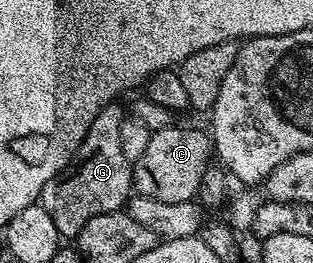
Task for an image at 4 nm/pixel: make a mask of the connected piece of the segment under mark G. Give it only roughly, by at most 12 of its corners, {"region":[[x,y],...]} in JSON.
{"region":[[114,101],[40,205],[63,237],[122,210],[133,169]]}

